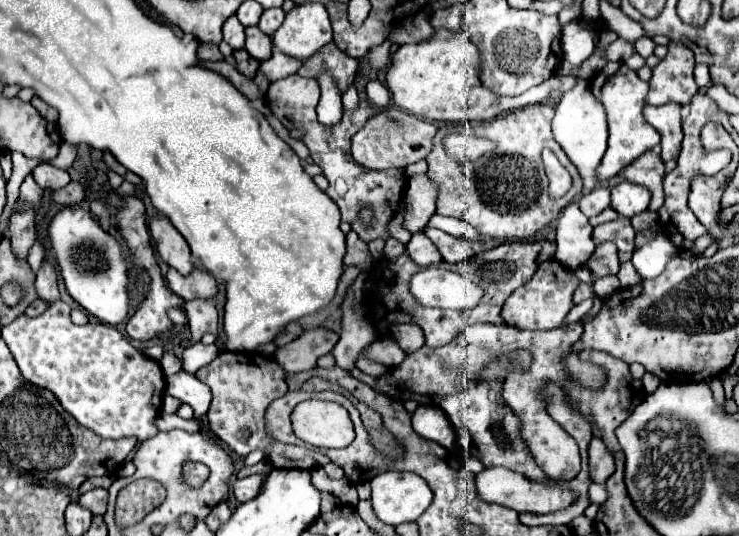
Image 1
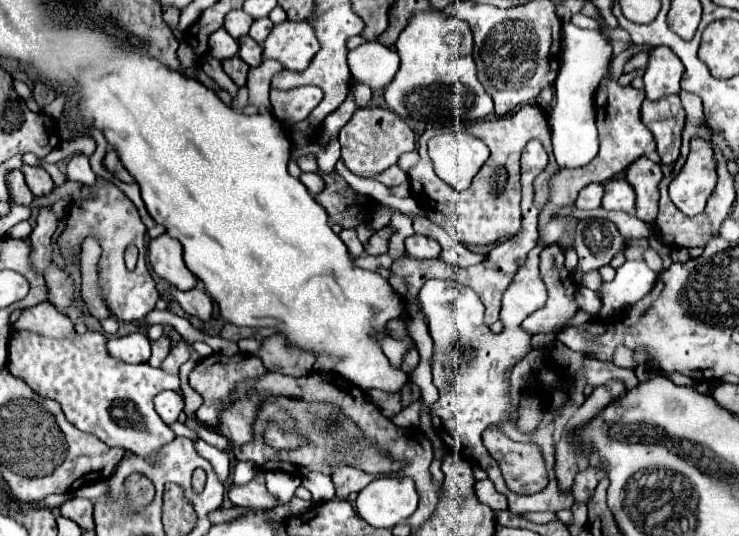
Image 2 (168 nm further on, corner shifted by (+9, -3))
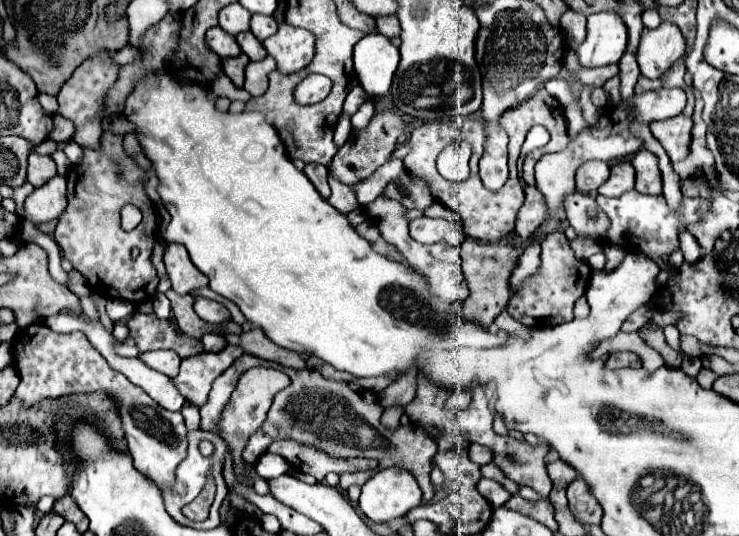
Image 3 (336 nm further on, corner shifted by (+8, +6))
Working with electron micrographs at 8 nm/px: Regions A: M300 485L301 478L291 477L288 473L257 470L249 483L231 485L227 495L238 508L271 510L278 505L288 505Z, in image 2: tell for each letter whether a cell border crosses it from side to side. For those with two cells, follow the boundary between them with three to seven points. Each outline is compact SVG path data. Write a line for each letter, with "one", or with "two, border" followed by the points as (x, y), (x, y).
A: two, border (265, 472), (264, 483), (267, 490), (279, 504)

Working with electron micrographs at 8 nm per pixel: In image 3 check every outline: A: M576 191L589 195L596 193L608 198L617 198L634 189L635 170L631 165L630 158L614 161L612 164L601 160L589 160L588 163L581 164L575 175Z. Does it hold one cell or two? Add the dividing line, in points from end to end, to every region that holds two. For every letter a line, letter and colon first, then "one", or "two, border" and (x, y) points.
A: two, border (611, 164), (609, 166), (609, 175), (596, 190), (597, 192)

